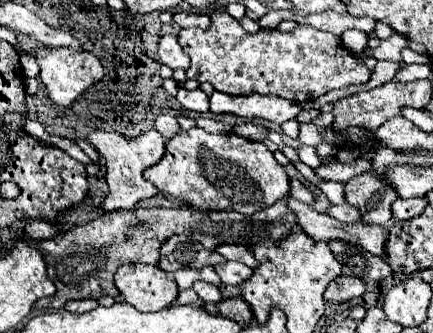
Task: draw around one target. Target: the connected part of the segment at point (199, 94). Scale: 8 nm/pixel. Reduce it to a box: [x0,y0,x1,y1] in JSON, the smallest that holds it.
[177,87,209,113]

